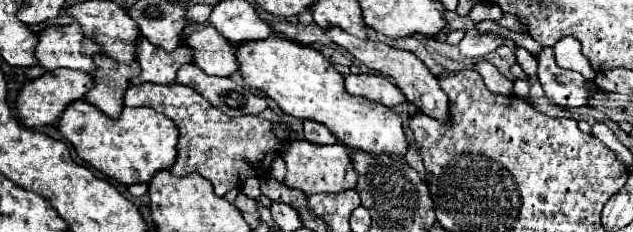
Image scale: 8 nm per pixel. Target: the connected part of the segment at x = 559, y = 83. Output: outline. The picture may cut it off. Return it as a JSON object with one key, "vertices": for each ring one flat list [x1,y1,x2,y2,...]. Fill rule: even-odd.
{"vertices":[[543,48,539,56,537,78,547,98,557,106,587,106,589,94,597,90,595,82,585,80,577,72,559,68,553,58,553,48]]}

